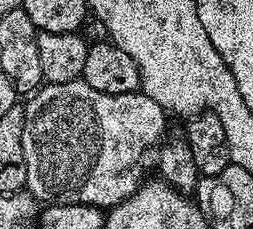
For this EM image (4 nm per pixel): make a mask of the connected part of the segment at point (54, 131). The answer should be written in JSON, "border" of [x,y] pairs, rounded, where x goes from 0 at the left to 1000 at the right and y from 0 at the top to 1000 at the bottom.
{"border":[[[332,345],[249,358],[245,367],[166,362],[162,380],[111,424],[111,437],[115,459],[95,459],[91,472],[99,498],[99,533],[91,541],[91,690],[107,707],[99,821],[119,856],[134,856],[150,882],[174,882],[182,895],[340,891],[344,900],[375,900],[403,917],[427,917],[542,838],[565,799],[565,773],[557,773],[557,694],[569,690],[573,659],[605,642],[605,651],[617,651],[656,590],[648,576],[660,493],[648,472],[628,463],[628,445],[613,445],[593,419],[561,415],[553,397],[443,419],[419,402],[375,393],[375,376],[340,367]]]}

